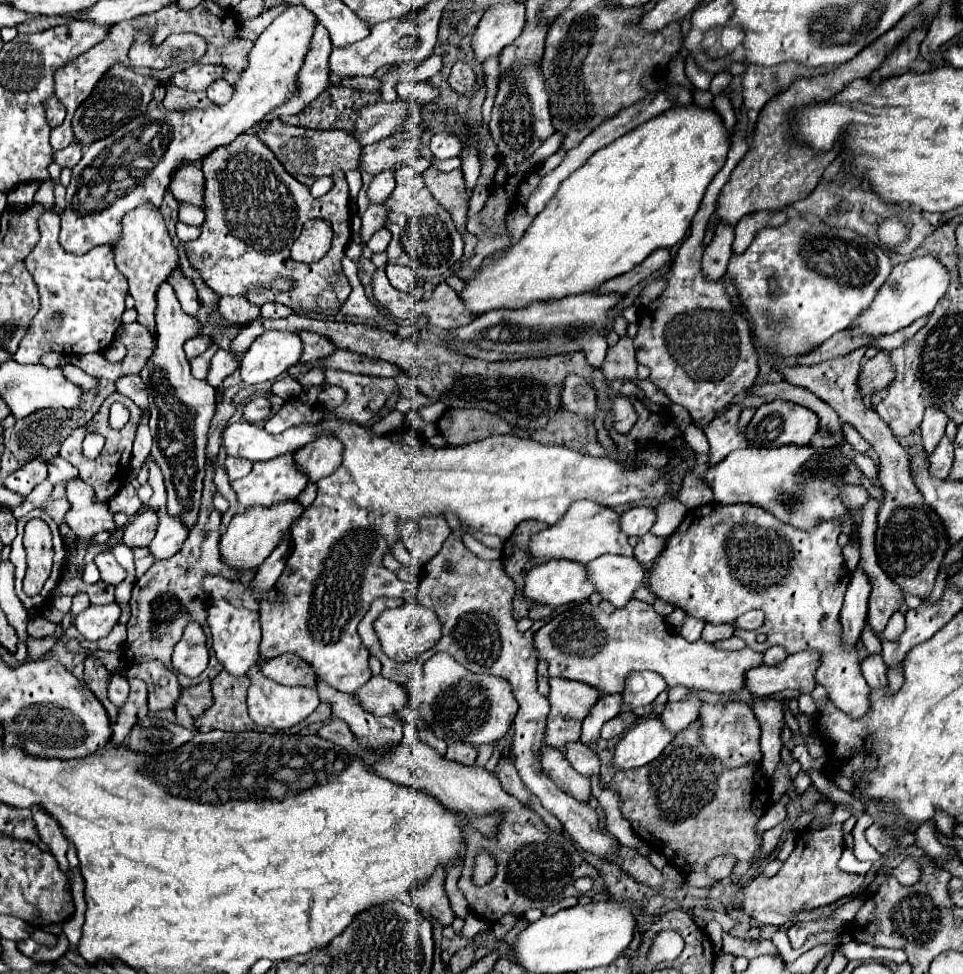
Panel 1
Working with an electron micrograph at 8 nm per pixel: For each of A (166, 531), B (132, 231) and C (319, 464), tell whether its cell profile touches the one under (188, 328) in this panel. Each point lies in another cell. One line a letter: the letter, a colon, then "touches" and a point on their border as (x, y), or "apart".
A: touches (180, 517)
B: touches (155, 304)
C: apart

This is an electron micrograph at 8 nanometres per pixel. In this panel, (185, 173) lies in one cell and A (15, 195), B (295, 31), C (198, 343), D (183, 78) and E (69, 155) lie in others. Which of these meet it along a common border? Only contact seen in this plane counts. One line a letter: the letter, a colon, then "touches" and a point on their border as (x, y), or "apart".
A: apart
B: touches (178, 168)
C: apart
D: apart
E: apart

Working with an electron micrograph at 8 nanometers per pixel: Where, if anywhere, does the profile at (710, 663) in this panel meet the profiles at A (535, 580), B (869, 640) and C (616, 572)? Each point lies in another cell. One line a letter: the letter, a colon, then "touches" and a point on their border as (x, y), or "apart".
A: touches (580, 602)
B: apart
C: touches (614, 605)

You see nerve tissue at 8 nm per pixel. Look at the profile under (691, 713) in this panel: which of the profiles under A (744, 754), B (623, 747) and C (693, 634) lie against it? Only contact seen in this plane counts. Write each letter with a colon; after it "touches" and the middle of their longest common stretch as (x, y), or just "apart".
A: touches (699, 710)
B: touches (665, 725)
C: apart

